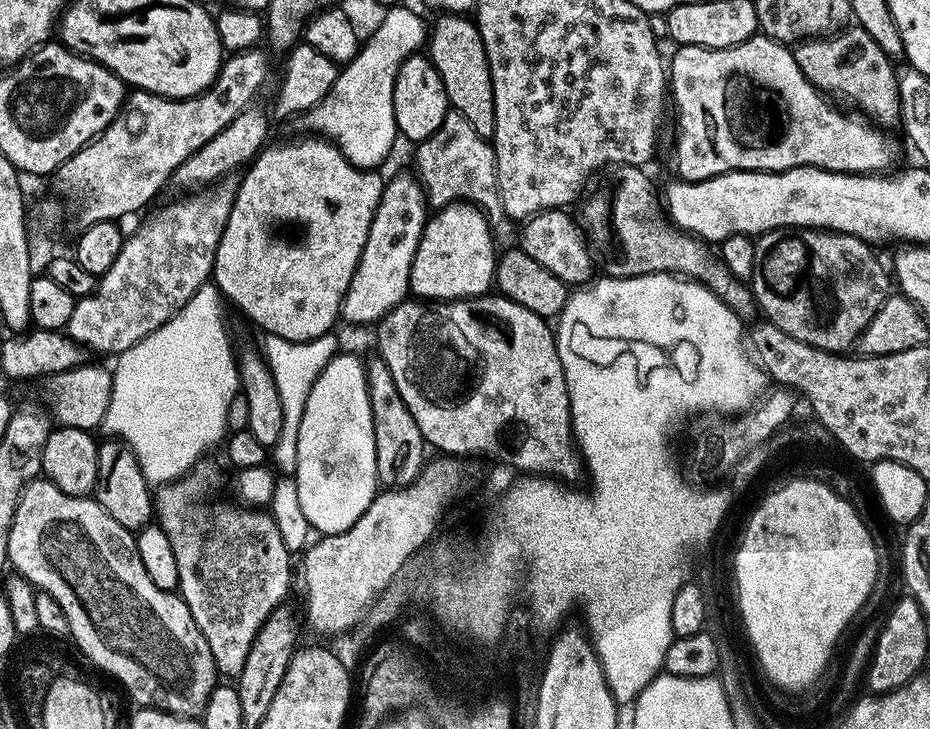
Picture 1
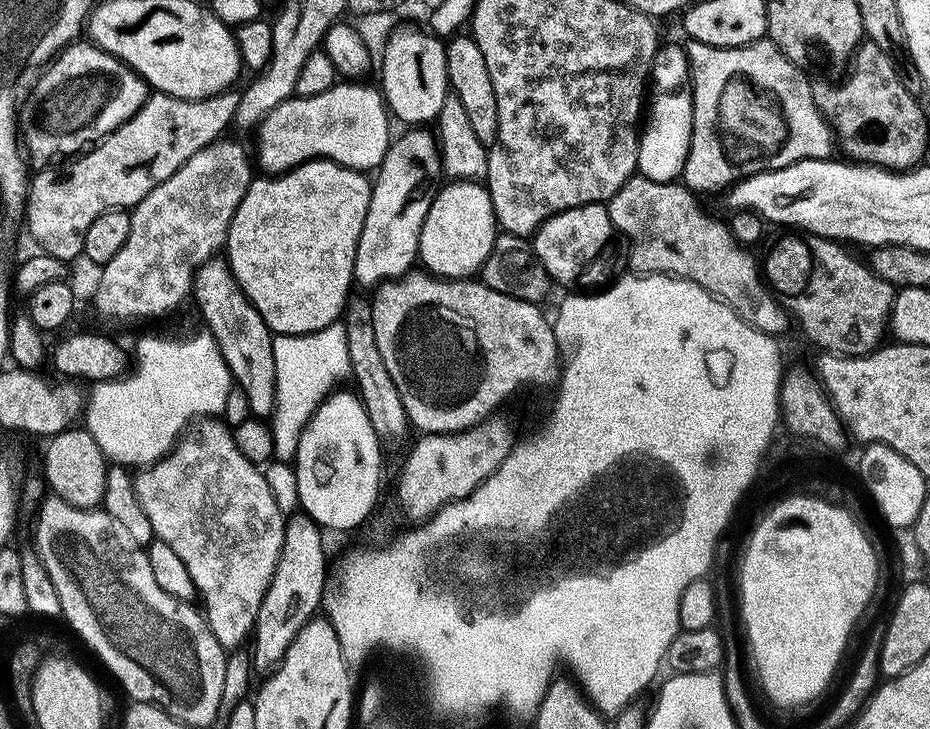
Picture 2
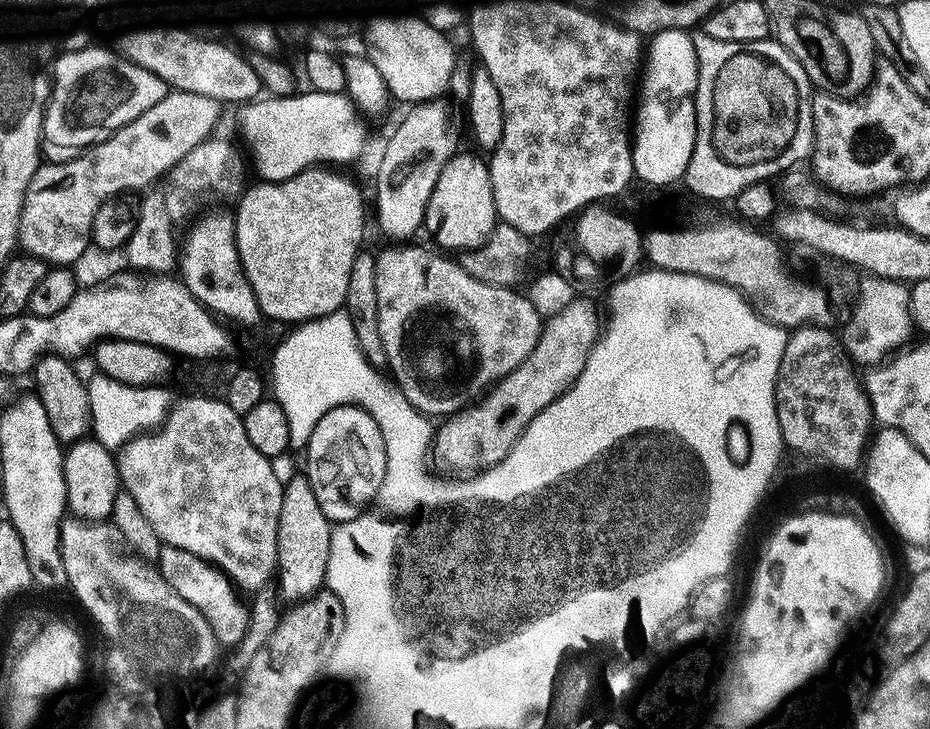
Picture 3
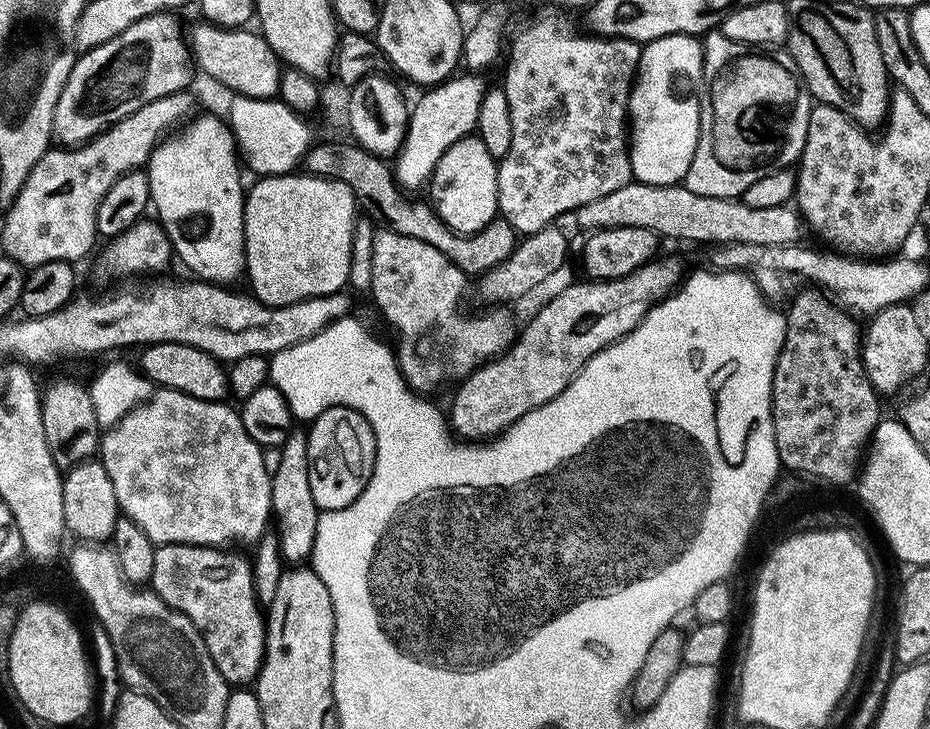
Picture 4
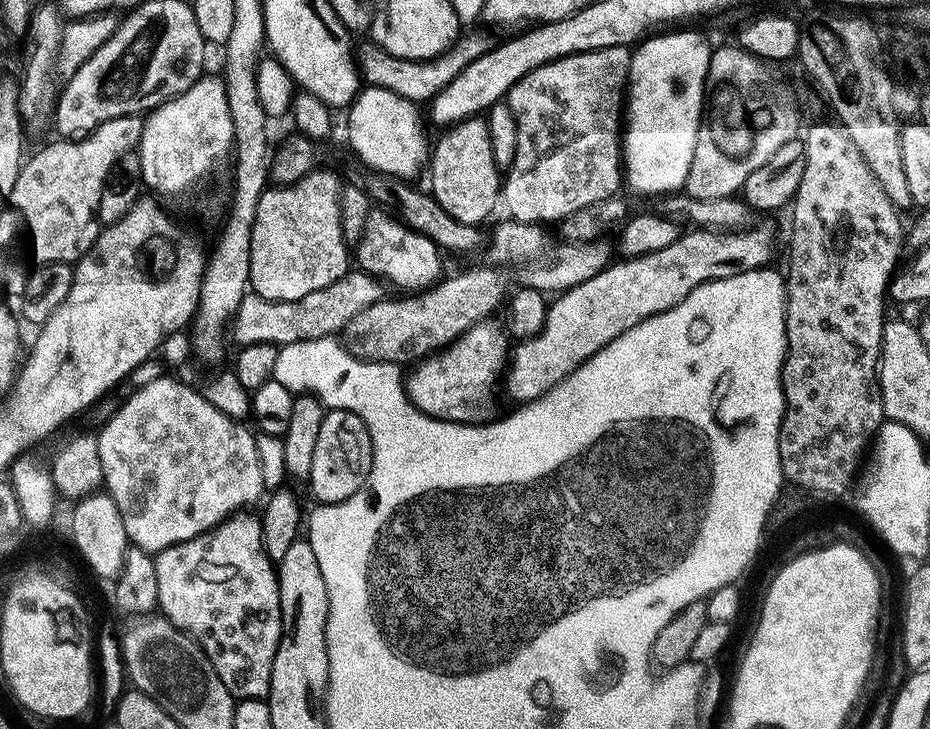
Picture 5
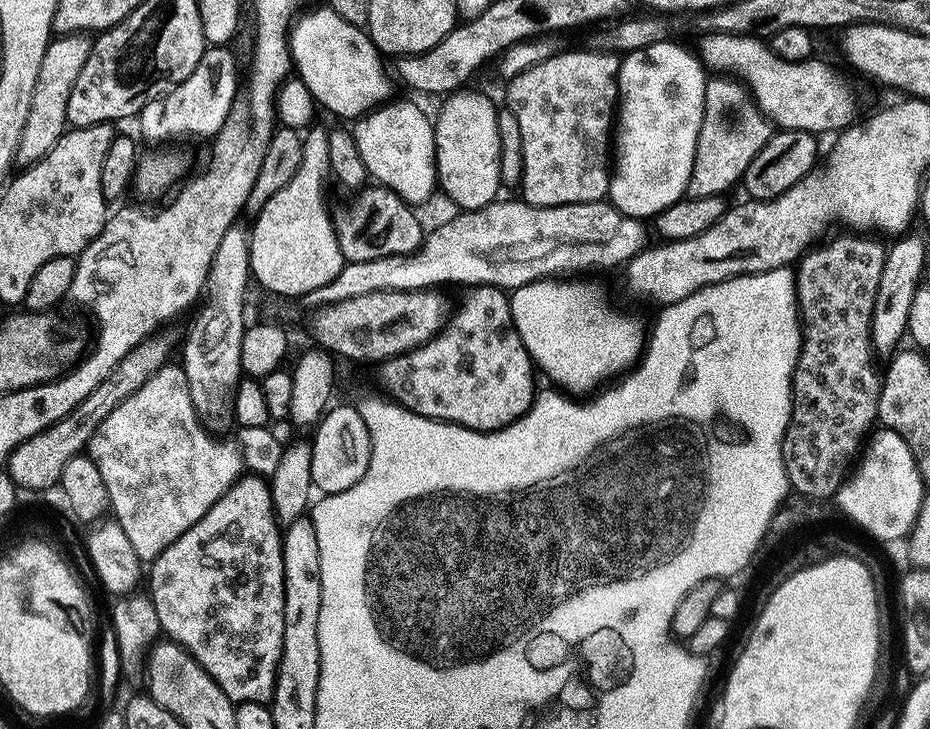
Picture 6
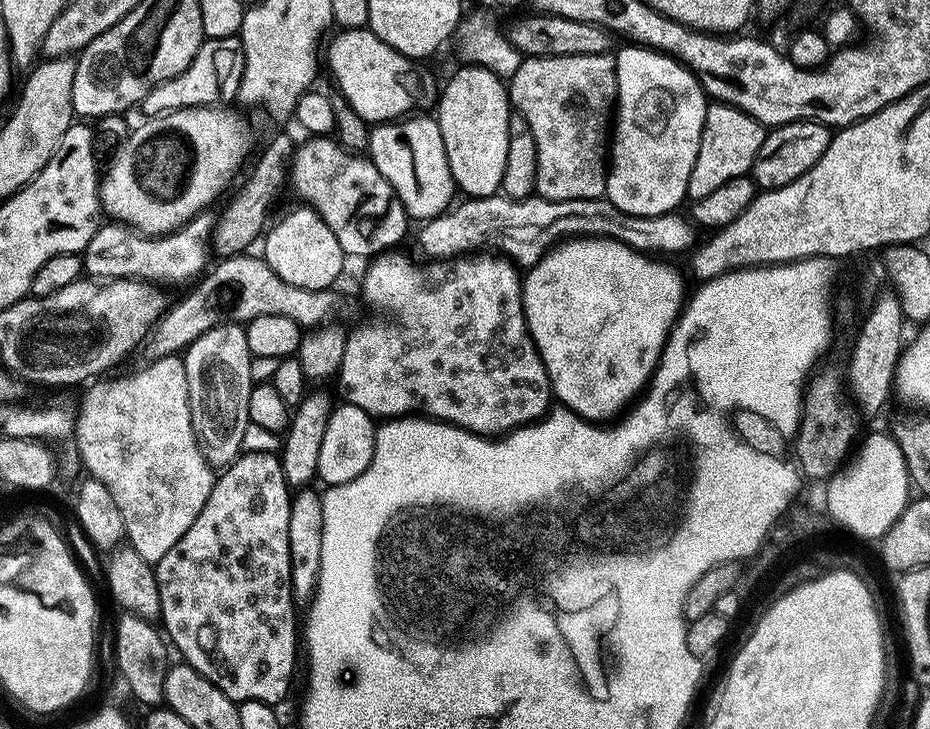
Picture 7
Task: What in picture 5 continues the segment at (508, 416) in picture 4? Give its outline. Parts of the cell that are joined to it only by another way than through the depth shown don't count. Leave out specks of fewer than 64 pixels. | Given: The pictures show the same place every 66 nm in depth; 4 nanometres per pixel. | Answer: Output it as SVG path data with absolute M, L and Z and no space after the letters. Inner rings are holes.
M749 227L741 231L711 231L692 230L692 233L681 235L680 240L674 242L666 250L657 253L646 254L636 259L621 259L613 263L611 267L592 278L584 285L572 288L567 292L557 295L556 301L551 301L548 316L544 319L544 329L523 342L515 345L510 356L510 367L506 372L506 388L517 401L517 405L523 406L541 398L548 392L552 392L559 384L564 383L568 377L574 375L583 364L593 360L603 348L609 348L619 336L624 336L630 330L634 330L642 322L654 318L658 314L666 314L674 310L698 286L709 284L715 280L725 280L741 276L744 272L758 272L769 267L768 264L776 256L776 240L768 228Z

